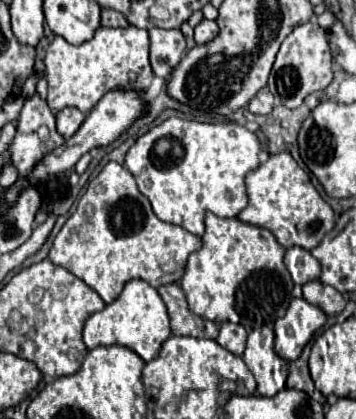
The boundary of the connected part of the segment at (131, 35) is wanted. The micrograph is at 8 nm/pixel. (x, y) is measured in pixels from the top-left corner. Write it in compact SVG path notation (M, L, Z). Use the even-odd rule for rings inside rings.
M99 27L93 39L71 45L63 37L55 37L45 53L45 77L49 83L47 103L53 113L65 107L77 107L89 113L99 99L113 91L147 91L153 81L153 71L149 65L149 35L139 27Z

